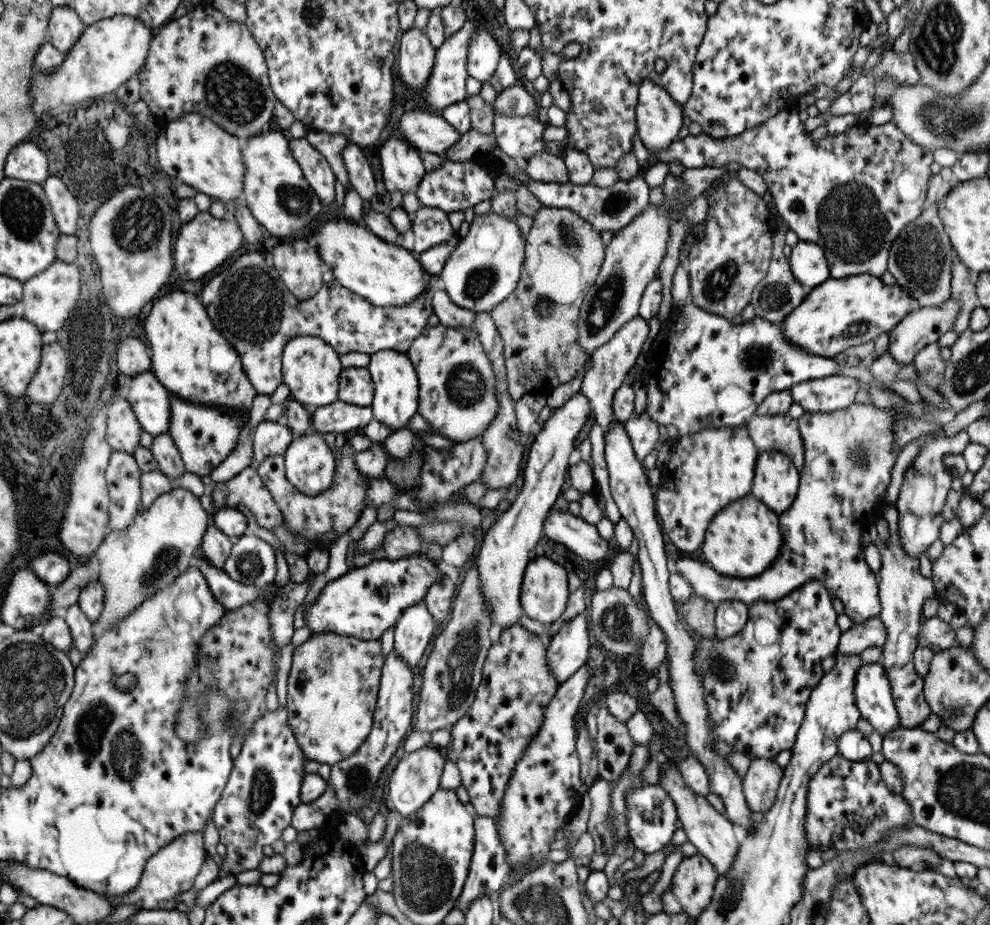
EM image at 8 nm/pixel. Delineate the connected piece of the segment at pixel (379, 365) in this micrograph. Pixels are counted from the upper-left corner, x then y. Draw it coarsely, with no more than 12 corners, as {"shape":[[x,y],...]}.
{"shape":[[396,350],[369,355],[372,417],[403,428],[417,408],[412,362]]}

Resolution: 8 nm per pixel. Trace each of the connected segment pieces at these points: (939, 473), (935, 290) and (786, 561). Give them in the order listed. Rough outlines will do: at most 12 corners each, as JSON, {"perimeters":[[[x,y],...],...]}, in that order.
{"perimeters":[[[924,437],[893,504],[904,552],[938,538],[951,486],[943,466],[969,441]],[[936,203],[892,243],[886,270],[920,307],[950,296],[954,251]],[[804,412],[781,546],[751,578],[675,560],[713,604],[818,580],[853,625],[879,616],[860,536],[882,518],[894,414]]]}

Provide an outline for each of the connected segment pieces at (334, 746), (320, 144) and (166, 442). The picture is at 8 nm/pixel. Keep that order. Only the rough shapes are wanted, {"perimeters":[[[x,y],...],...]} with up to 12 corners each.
{"perimeters":[[[312,634],[292,654],[286,719],[335,764],[371,730],[379,640]],[[308,131],[307,143],[330,166],[345,190],[351,188],[341,151],[347,138],[341,134]],[[168,433],[152,437],[148,449],[167,478],[185,472]]]}

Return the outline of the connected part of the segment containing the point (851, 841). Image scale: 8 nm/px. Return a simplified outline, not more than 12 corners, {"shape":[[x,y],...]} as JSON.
{"shape":[[839,753],[807,783],[804,833],[823,864],[912,821],[878,764]]}

